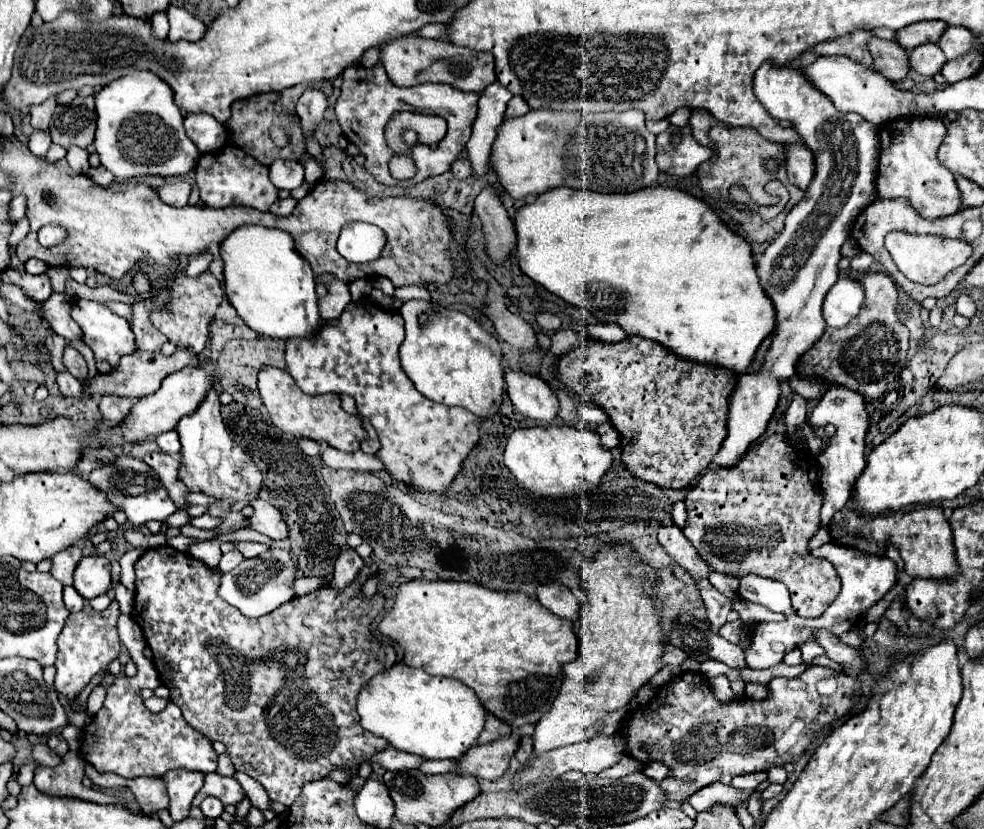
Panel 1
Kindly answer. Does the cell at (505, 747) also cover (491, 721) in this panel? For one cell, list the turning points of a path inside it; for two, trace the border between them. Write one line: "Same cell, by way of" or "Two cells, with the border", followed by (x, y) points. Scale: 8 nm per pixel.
Two cells, with the border (475, 745), (492, 743), (494, 740), (500, 739), (502, 736), (510, 735), (514, 730)

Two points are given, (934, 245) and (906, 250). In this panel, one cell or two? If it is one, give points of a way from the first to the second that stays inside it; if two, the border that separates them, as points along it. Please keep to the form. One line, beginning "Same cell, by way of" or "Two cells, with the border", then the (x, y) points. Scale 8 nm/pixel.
Same cell, by way of (920, 246)

